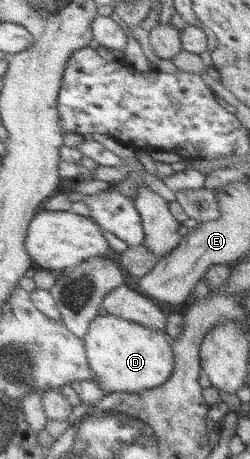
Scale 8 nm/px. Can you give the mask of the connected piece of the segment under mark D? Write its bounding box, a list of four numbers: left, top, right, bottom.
[82,315,173,393]

